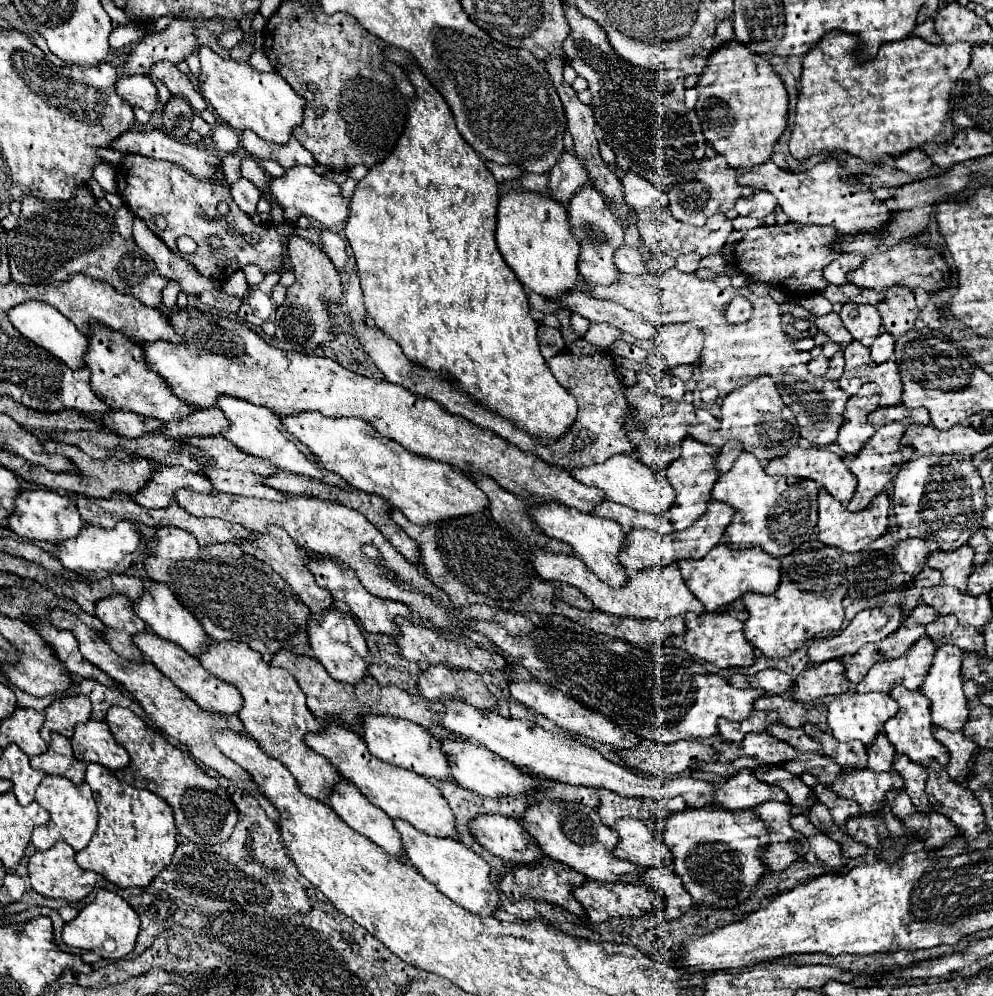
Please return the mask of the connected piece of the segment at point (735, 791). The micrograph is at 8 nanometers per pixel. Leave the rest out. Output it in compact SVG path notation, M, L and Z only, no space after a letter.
M739 772L723 784L715 784L715 804L727 810L753 810L765 802L785 802L789 796L779 786L765 784L753 776L753 772Z

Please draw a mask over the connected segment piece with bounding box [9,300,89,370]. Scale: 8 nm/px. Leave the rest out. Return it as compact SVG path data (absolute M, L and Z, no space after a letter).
M29 300L29 302L23 302L15 308L9 310L9 320L13 322L13 326L25 336L29 338L31 342L39 344L41 348L49 350L53 356L57 356L61 362L65 362L71 370L79 370L81 366L85 366L85 352L87 352L87 346L89 346L89 340L85 334L81 334L75 324L63 316L57 308L45 304L45 302L39 302L39 300Z

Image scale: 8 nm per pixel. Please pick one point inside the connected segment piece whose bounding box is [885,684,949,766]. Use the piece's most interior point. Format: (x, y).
(910, 731)

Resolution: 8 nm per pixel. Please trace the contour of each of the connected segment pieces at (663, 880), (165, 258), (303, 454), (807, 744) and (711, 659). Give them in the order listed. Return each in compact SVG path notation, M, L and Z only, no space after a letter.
M647 868L645 874L641 876L641 884L659 892L667 900L667 904L669 904L667 918L669 920L683 916L683 910L687 906L691 906L689 892L683 888L679 876L675 876L675 872L671 868Z
M133 220L133 240L135 244L155 262L159 274L167 280L175 280L185 294L199 296L201 292L219 288L219 282L213 278L201 276L189 262L175 256L149 228L143 220Z
M221 396L217 406L223 410L223 414L227 416L227 420L231 422L229 430L223 432L223 436L233 442L237 448L241 448L243 452L249 452L251 456L259 456L259 458L265 458L269 462L273 462L277 468L285 470L285 472L293 472L293 474L303 474L303 476L309 476L309 478L315 478L315 480L321 480L321 482L327 482L331 486L341 486L341 488L351 488L341 476L333 474L333 472L327 472L325 468L319 466L319 460L313 456L313 452L309 452L309 448L305 444L301 444L295 436L287 434L283 424L281 424L281 418L271 412L269 408L263 408L263 406L253 406L249 402L243 402L243 400L237 400L233 396Z
M773 724L773 726L769 726L767 732L779 740L791 744L799 752L821 752L821 744L815 742L813 738L809 738L803 730L793 730L783 724Z
M741 604L719 610L719 612L705 612L701 616L687 614L687 618L685 618L685 622L687 622L687 634L685 634L687 654L697 656L719 668L733 668L733 666L749 668L755 662L755 648L743 636L745 620L747 620L747 610Z

